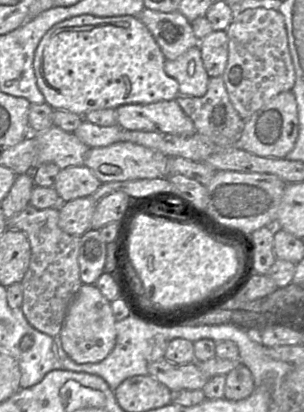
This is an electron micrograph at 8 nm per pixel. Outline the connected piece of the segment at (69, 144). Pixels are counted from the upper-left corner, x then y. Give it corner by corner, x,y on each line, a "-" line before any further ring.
53,125
43,132
31,134
36,135
38,141
38,153
34,168
44,163
54,163
60,169
84,165
86,154
90,148
81,142
74,133
67,133

